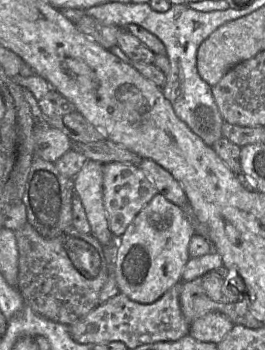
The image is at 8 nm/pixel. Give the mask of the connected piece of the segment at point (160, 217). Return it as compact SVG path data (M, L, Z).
M157 193L120 237L115 265L119 291L141 304L158 300L173 285L182 281L183 269L191 258L189 243L194 234L184 210Z

